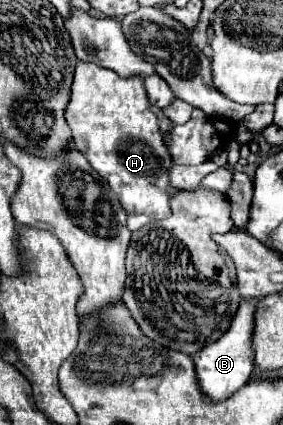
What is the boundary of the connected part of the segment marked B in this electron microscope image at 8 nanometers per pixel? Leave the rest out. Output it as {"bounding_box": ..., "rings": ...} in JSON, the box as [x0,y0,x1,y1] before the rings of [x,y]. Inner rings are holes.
{"bounding_box":[192,301,258,403],"rings":[[[242,301],[230,329],[214,343],[208,343],[202,347],[198,353],[192,355],[194,359],[194,369],[196,369],[196,381],[204,397],[208,397],[212,403],[222,403],[228,397],[232,397],[242,385],[248,383],[250,373],[252,373],[252,361],[250,361],[250,329],[254,329],[252,317],[254,317],[254,305],[258,301]]]}

